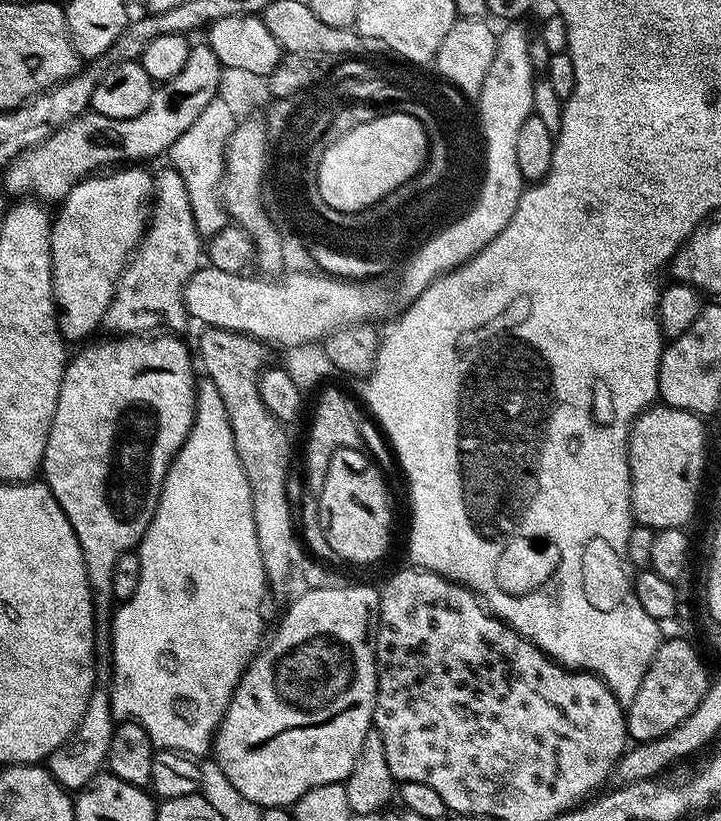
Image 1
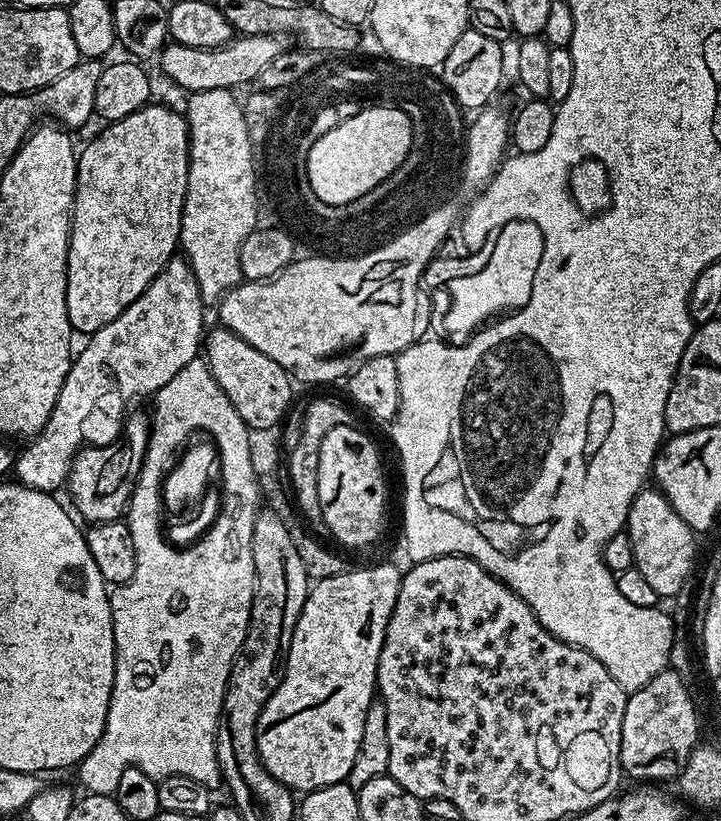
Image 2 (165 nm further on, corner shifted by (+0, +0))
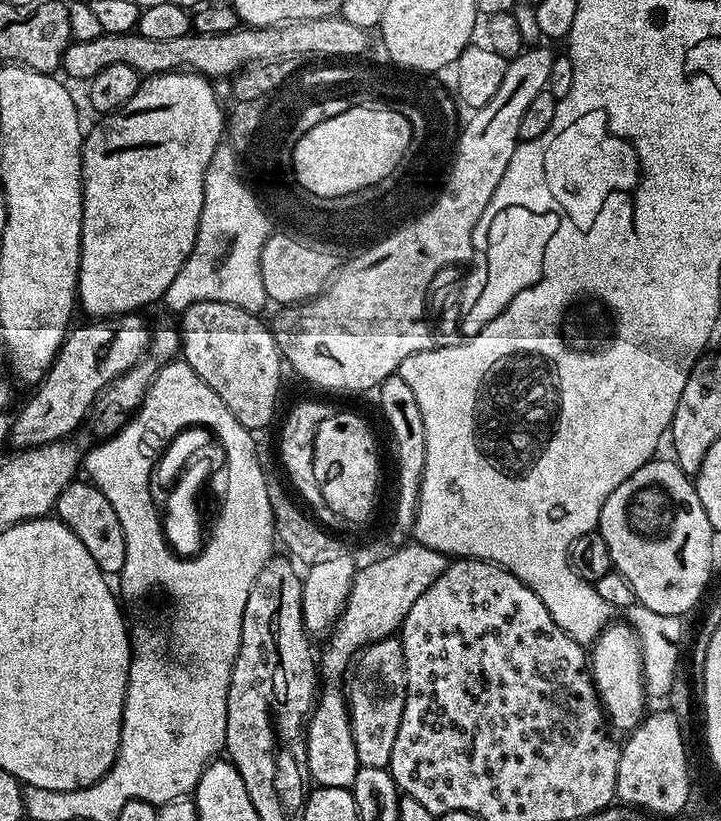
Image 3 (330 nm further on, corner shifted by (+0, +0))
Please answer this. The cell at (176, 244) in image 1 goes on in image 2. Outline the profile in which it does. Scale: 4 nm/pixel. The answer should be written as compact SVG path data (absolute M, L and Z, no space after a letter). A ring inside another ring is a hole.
M174 258L165 268L158 274L158 278L154 278L154 282L150 282L150 286L146 286L146 290L142 290L142 294L138 294L138 298L134 298L134 302L130 302L130 306L126 306L126 310L122 310L122 314L118 314L118 318L114 318L114 322L110 322L106 326L102 326L102 330L91 333L87 337L88 345L84 349L75 353L70 370L66 374L66 382L62 382L62 390L58 390L58 402L54 402L54 410L50 410L50 418L46 422L46 426L37 436L28 443L16 457L14 465L14 476L19 483L24 484L27 488L36 488L39 492L55 493L55 488L63 489L68 483L68 471L72 469L72 460L76 453L85 445L93 448L101 448L107 444L114 443L120 439L120 431L124 428L124 422L129 415L130 410L139 400L147 401L149 398L155 397L158 390L162 390L162 386L166 386L166 382L170 382L170 378L174 378L174 374L178 374L178 370L182 370L182 366L186 366L186 362L197 359L202 352L202 341L206 336L206 327L204 328L204 311L206 305L204 299L200 296L198 290L198 282L192 273L192 267L188 265L187 260L183 258Z

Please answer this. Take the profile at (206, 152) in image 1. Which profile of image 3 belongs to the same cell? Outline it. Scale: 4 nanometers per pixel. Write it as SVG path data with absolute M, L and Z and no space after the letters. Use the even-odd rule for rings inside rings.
M221 145L221 148L210 158L204 183L204 201L202 214L198 222L198 234L194 238L194 250L186 258L182 270L174 277L174 282L165 290L162 304L175 314L183 314L190 306L198 302L226 302L238 306L247 312L263 313L264 304L269 303L266 286L262 286L262 246L266 246L270 235L270 217L262 207L257 193L240 177L242 160L234 147Z

